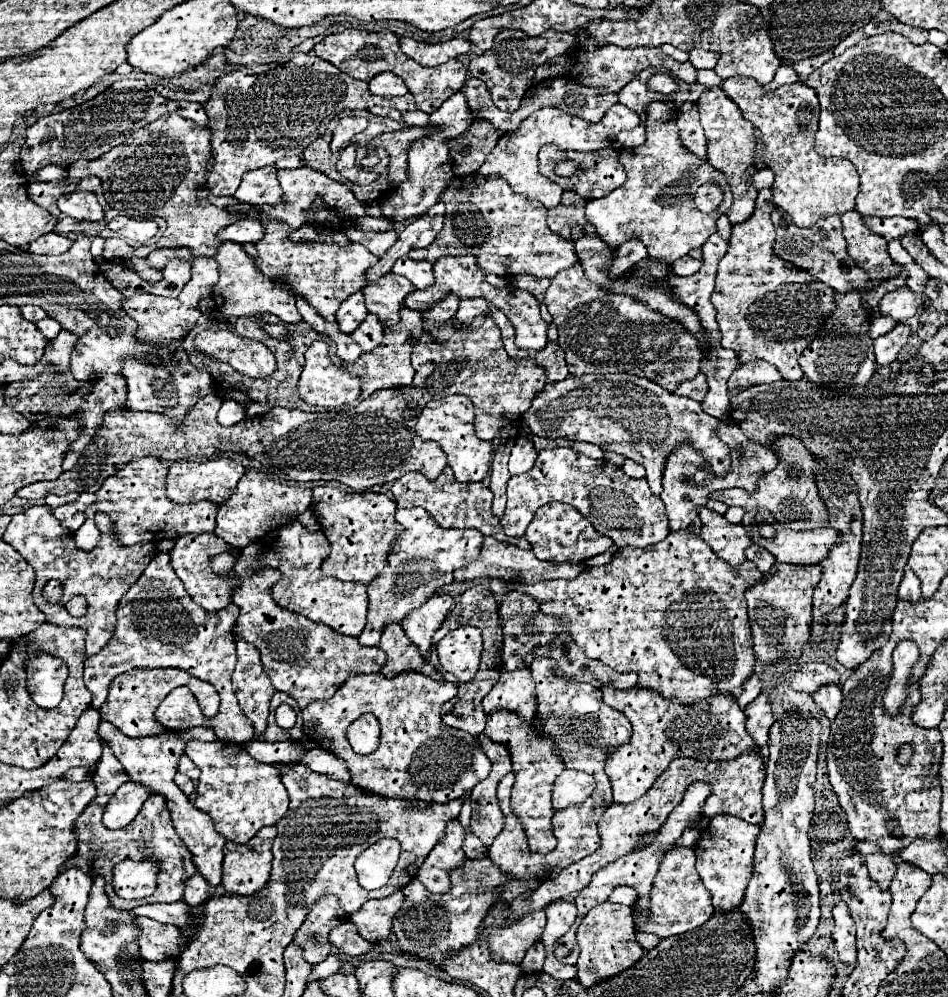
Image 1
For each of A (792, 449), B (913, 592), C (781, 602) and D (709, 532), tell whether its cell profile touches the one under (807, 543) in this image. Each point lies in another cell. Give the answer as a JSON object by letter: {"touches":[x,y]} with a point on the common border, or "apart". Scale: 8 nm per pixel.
{"A":{"touches":[781,523]},"B":"apart","C":{"touches":[796,564]},"D":{"touches":[748,534]}}

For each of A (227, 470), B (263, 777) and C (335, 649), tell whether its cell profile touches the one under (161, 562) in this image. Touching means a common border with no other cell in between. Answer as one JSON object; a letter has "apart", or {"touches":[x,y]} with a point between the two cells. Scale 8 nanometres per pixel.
{"A":"apart","B":{"touches":[230,741]},"C":{"touches":[236,620]}}

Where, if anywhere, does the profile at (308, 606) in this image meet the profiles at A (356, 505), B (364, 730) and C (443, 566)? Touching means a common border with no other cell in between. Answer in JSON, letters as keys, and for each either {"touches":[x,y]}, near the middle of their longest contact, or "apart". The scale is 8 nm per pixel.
{"A":{"touches":[333,575]},"B":"apart","C":{"touches":[366,611]}}

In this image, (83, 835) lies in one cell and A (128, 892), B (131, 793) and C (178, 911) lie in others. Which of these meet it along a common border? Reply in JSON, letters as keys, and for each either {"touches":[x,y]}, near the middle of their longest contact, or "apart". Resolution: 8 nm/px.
{"A":{"touches":[134,861]},"B":{"touches":[108,801]},"C":{"touches":[155,903]}}

